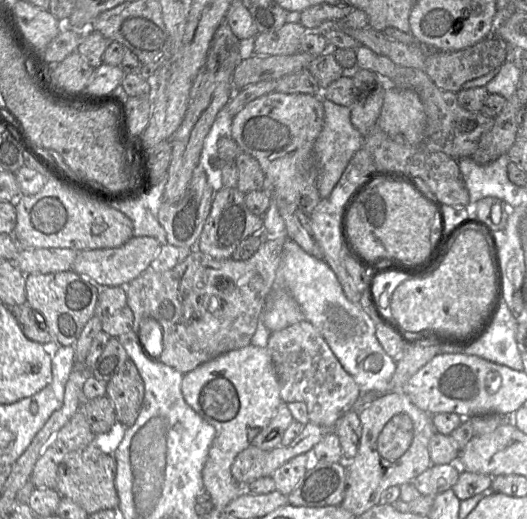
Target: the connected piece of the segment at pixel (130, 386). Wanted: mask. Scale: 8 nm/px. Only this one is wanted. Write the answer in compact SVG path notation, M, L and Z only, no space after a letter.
M129 358L106 384L106 396L113 405L117 423L125 428L131 427L143 403L144 382Z

